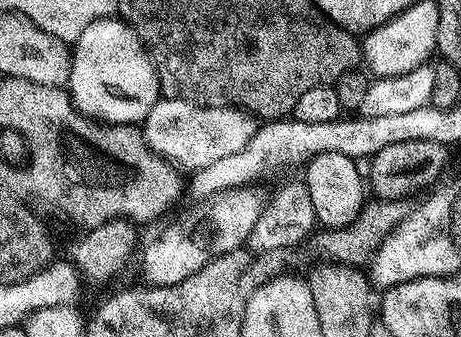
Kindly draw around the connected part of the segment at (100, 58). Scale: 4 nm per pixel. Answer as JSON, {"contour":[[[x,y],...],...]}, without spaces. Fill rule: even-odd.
{"contour":[[[118,16],[98,18],[93,24],[89,24],[89,28],[85,28],[85,32],[81,32],[81,36],[73,43],[71,75],[66,89],[81,114],[100,124],[112,126],[133,126],[142,123],[143,119],[149,116],[153,104],[161,97],[159,77],[155,74],[151,57],[135,37],[135,31]]]}

